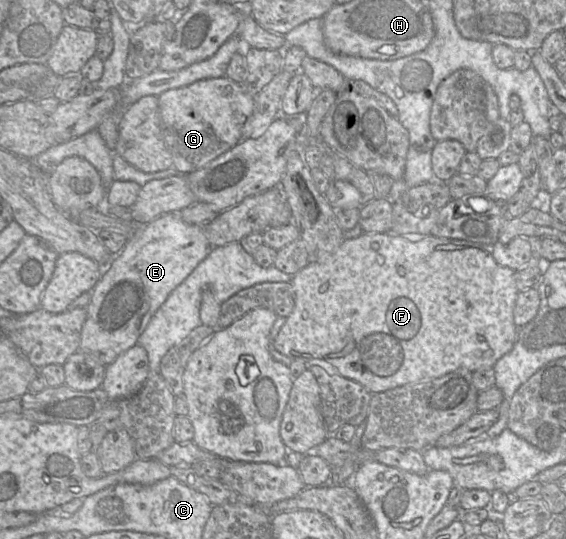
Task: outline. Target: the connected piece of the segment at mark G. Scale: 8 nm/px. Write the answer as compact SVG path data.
M227 77L196 81L188 86L170 89L158 96L164 141L172 154L173 166L187 175L210 163L243 140L243 127L252 115L254 99L240 83Z

